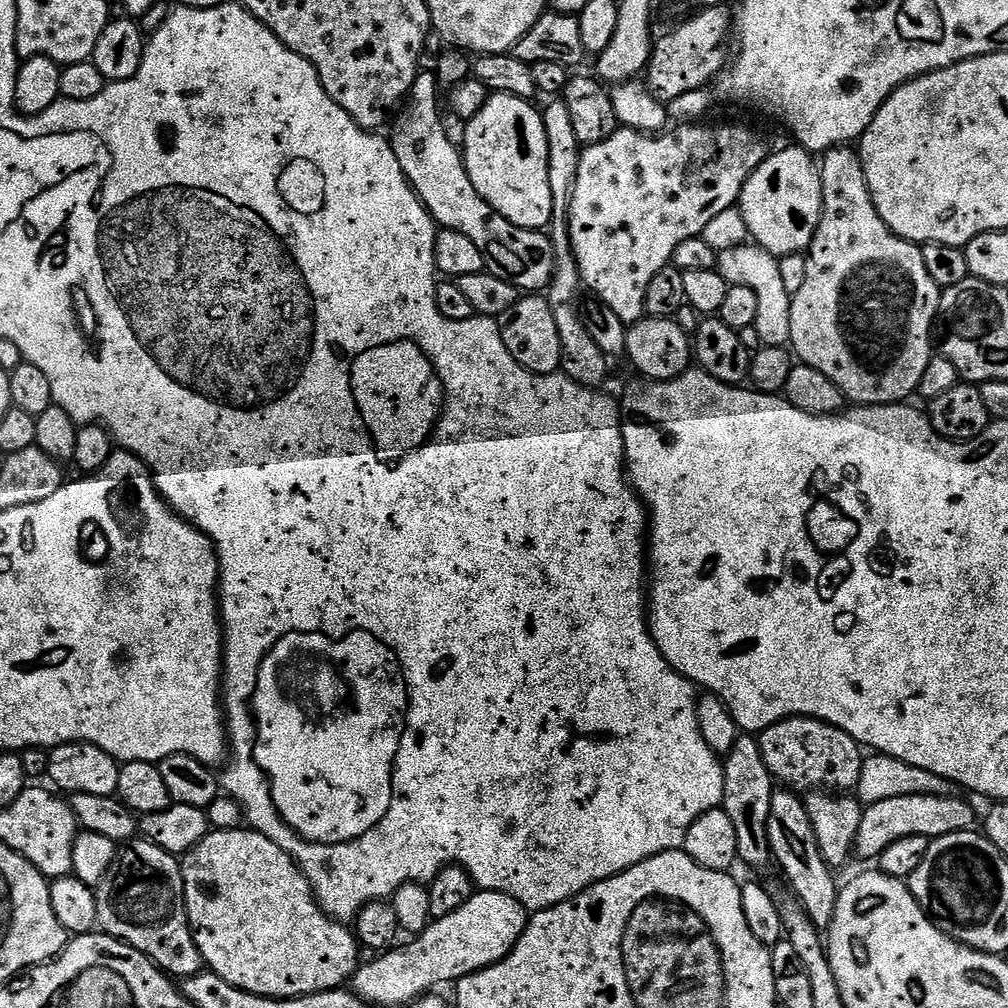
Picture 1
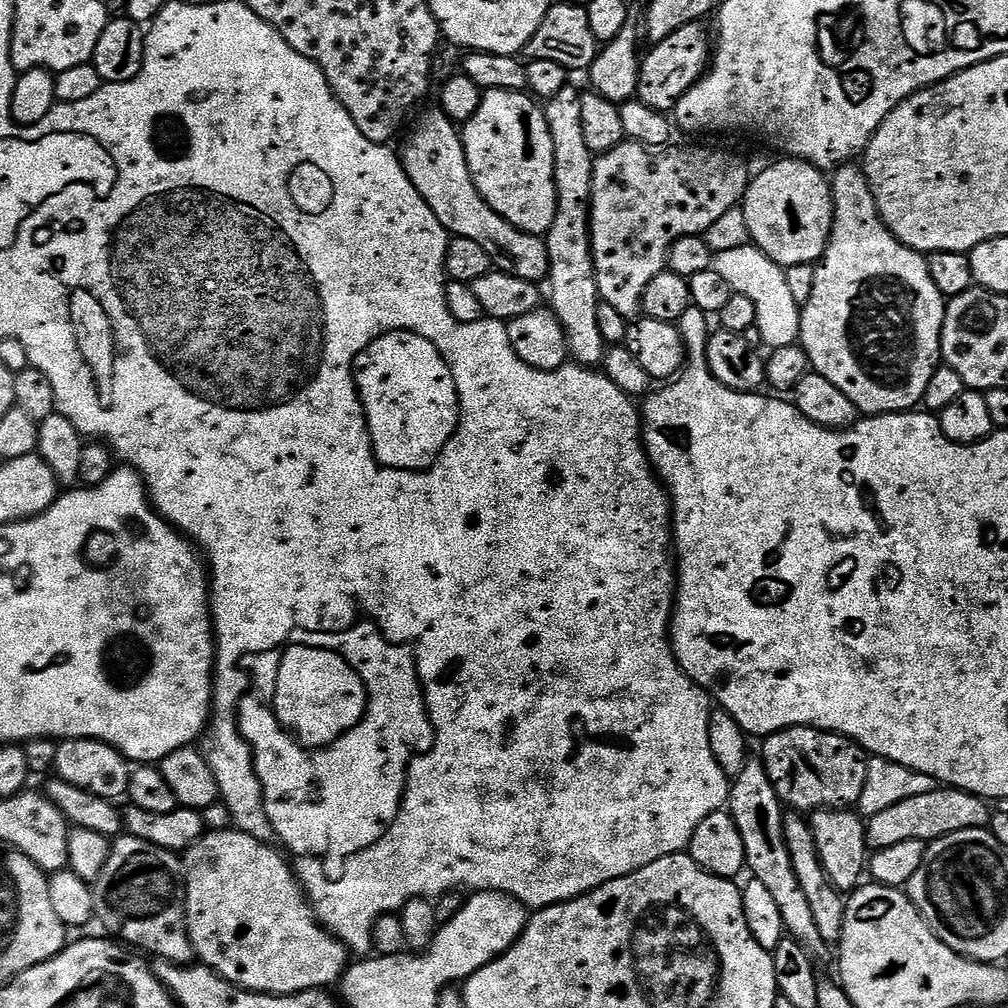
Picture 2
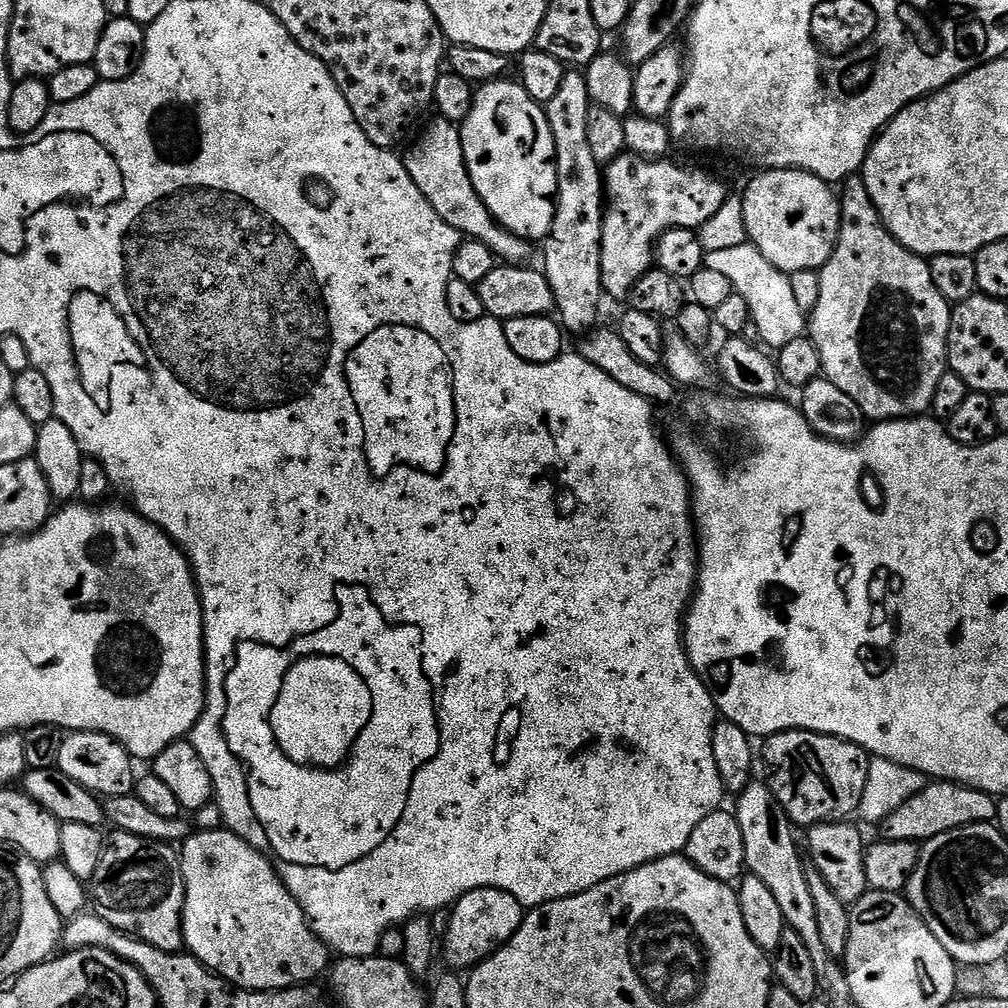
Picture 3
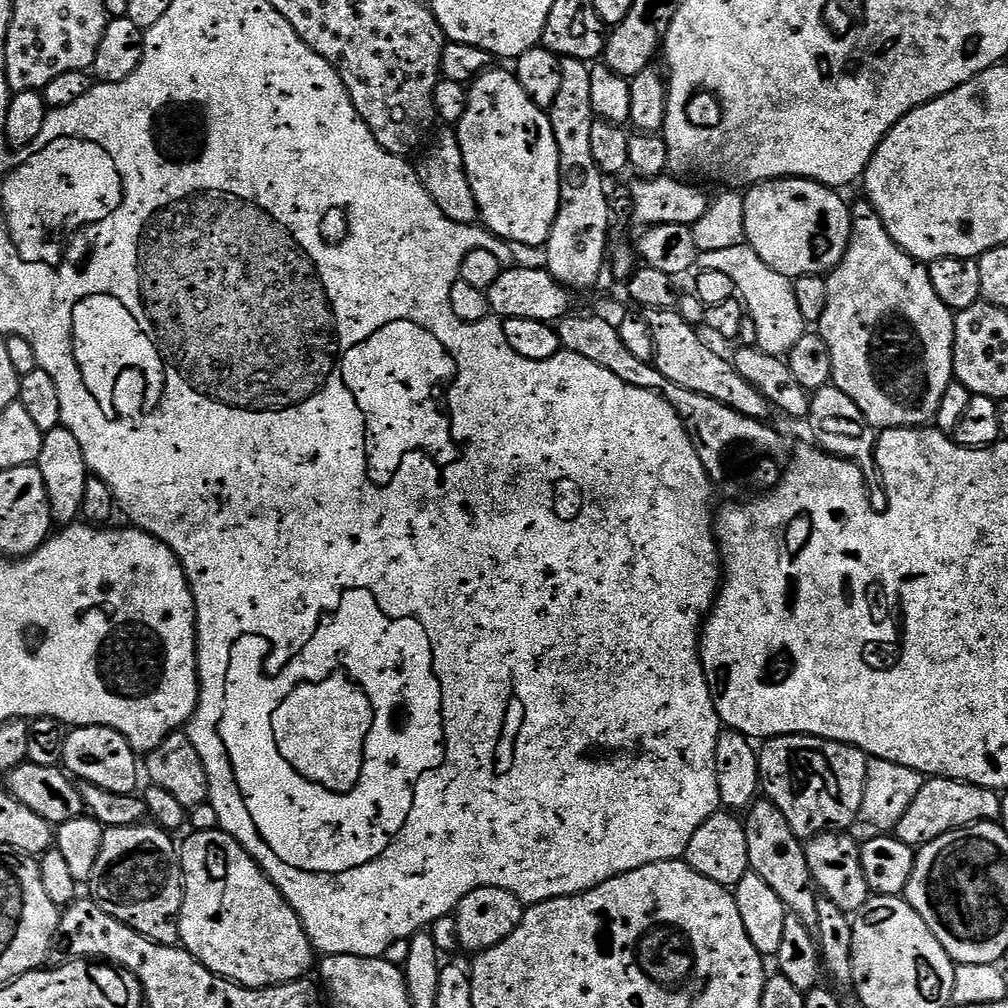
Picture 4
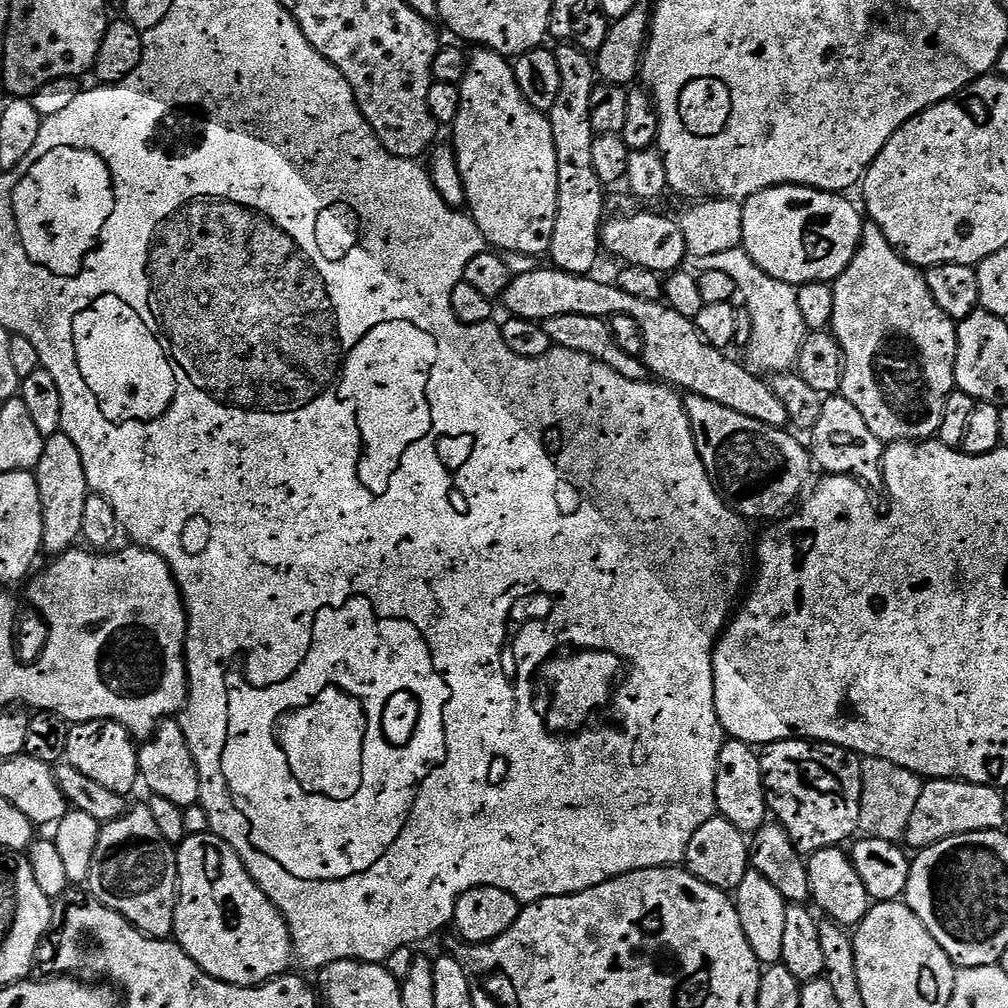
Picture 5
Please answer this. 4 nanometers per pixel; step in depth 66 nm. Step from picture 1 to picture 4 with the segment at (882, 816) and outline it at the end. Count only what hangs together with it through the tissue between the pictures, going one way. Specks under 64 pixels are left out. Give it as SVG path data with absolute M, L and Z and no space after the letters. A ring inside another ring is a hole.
M925 779L922 790L918 790L918 798L914 798L906 814L898 818L894 835L906 842L906 846L919 850L925 844L934 842L934 838L942 838L942 834L950 834L959 828L969 828L971 824L999 821L1001 799L999 791L964 784L961 780Z

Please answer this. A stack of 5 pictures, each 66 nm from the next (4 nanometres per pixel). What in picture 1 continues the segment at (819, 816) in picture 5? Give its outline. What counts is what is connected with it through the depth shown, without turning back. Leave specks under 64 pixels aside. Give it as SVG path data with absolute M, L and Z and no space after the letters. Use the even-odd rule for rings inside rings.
M791 716L788 720L779 720L774 726L767 728L765 732L759 733L760 749L762 758L770 770L770 774L781 785L792 790L823 790L828 794L844 794L847 790L855 789L864 765L866 756L861 745L856 743L855 738L846 734L833 724L826 723L825 720L812 720L808 716Z

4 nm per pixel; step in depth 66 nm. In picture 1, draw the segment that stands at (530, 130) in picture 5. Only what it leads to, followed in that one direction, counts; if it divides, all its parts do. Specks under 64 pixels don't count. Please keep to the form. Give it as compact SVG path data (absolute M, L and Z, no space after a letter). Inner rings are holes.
M501 92L489 95L486 106L482 106L482 110L478 110L478 114L474 114L472 120L467 121L464 132L464 144L462 140L462 155L464 165L468 171L470 182L474 186L474 190L478 190L478 194L482 194L482 198L493 208L498 214L502 214L502 218L506 218L510 222L514 222L514 226L519 228L535 228L544 230L551 225L552 222L552 191L550 190L550 170L548 169L548 143L546 142L546 126L541 109L535 103L523 100L522 98L514 98L510 94L502 94Z

